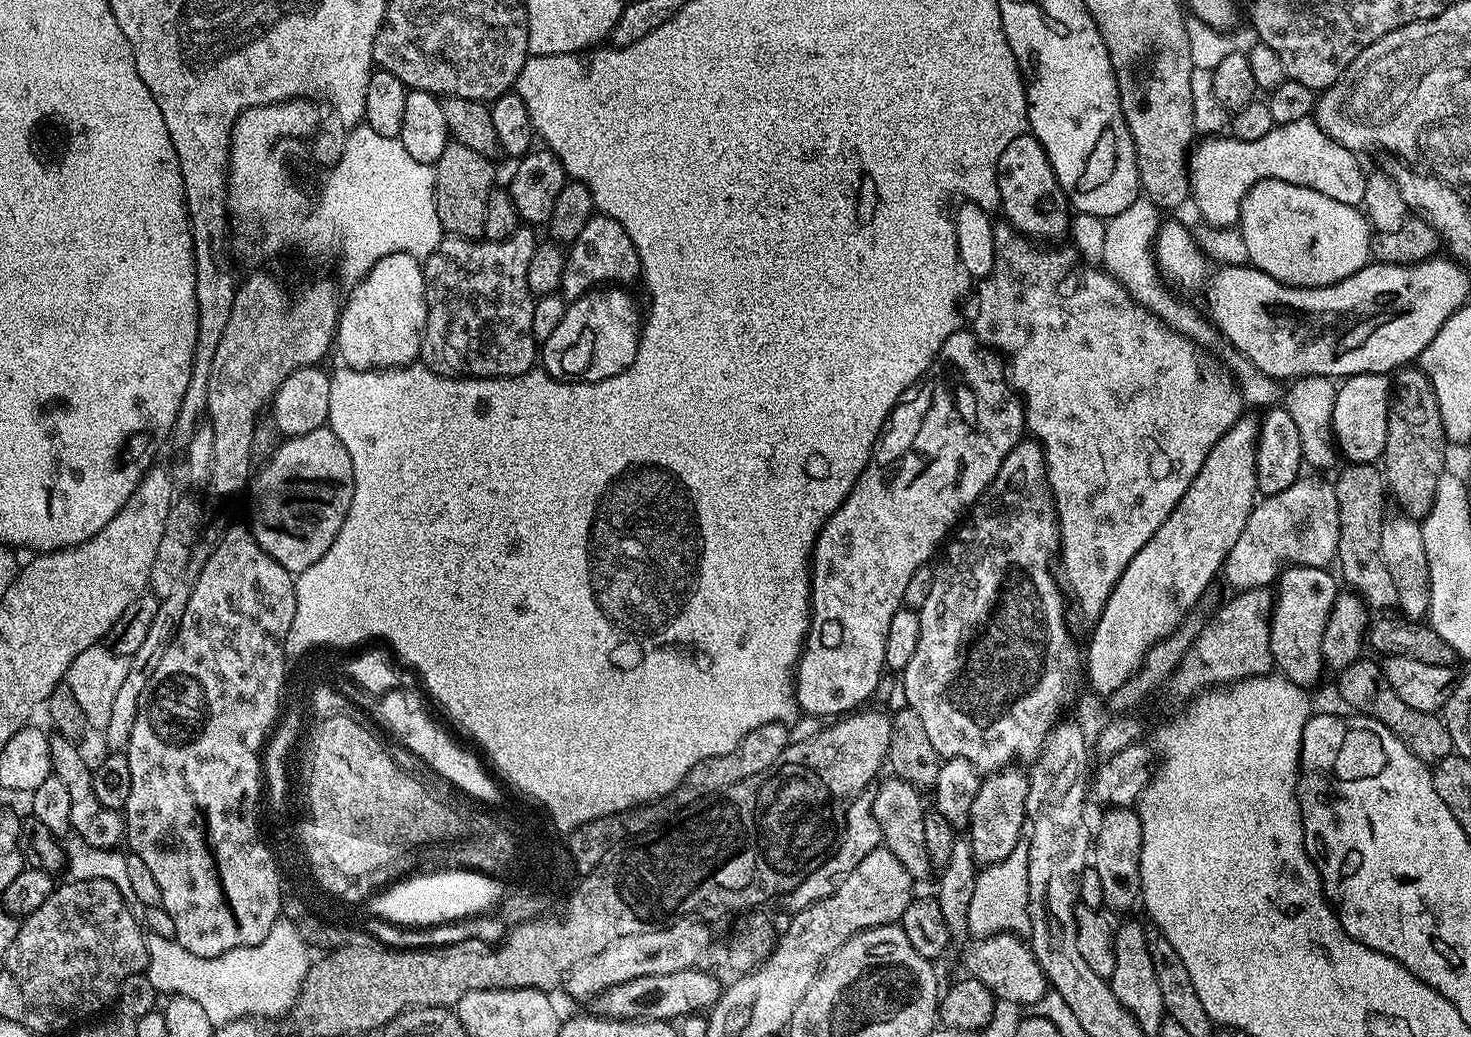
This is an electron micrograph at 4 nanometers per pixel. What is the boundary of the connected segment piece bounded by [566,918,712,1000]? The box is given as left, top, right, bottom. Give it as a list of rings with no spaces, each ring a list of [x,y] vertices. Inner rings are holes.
[[[689,918],[677,920],[669,928],[650,930],[650,934],[630,934],[630,938],[618,938],[618,942],[610,942],[602,954],[594,954],[594,958],[586,958],[586,962],[579,964],[569,974],[566,989],[576,1000],[584,1000],[587,996],[598,998],[616,984],[625,984],[634,978],[674,974],[674,970],[693,967],[712,940],[712,932],[708,928],[711,927],[705,921]]]

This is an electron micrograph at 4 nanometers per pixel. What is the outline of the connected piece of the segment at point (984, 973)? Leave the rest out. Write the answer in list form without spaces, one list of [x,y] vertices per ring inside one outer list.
[[[1000,932],[997,936],[986,936],[975,941],[968,952],[968,968],[971,979],[982,982],[997,1001],[1009,1000],[1012,1004],[1034,1006],[1049,991],[1050,985],[1042,966],[1037,962],[1031,947],[1021,937]]]

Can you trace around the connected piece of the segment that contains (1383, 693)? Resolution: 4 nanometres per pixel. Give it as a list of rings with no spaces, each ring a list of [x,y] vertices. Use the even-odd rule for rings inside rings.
[[[1359,658],[1352,665],[1341,668],[1338,677],[1340,681],[1337,682],[1336,688],[1340,691],[1341,698],[1352,707],[1349,709],[1353,713],[1382,722],[1382,726],[1393,732],[1406,746],[1406,750],[1414,754],[1414,758],[1418,758],[1426,765],[1434,766],[1442,758],[1453,755],[1450,730],[1446,730],[1443,719],[1435,712],[1414,710],[1414,706],[1402,702],[1394,686],[1390,686],[1379,663],[1375,664],[1372,660]]]

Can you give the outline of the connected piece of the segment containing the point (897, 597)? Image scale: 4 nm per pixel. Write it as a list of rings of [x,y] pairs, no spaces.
[[[957,330],[954,334],[950,334],[950,338],[942,342],[942,350],[938,350],[934,362],[928,367],[926,379],[915,385],[920,396],[924,396],[924,400],[916,396],[916,400],[912,400],[908,408],[900,407],[900,416],[896,416],[896,424],[892,424],[892,432],[888,432],[888,440],[884,440],[884,448],[880,448],[880,453],[876,456],[876,464],[868,464],[868,468],[856,480],[856,485],[852,487],[842,506],[834,510],[832,517],[824,523],[822,530],[817,534],[810,561],[812,620],[808,623],[804,650],[800,653],[800,660],[796,664],[796,701],[800,704],[801,713],[809,712],[812,716],[839,718],[849,712],[857,711],[863,705],[860,704],[863,700],[868,700],[875,694],[876,687],[880,684],[880,675],[885,675],[886,672],[884,667],[886,633],[890,631],[890,621],[893,620],[894,614],[902,606],[902,598],[910,578],[919,567],[927,565],[932,560],[930,558],[935,554],[936,547],[938,552],[945,537],[961,523],[962,517],[979,500],[986,486],[994,482],[994,474],[998,474],[998,466],[1002,466],[1006,454],[1010,454],[1013,446],[1025,435],[1024,401],[1014,391],[1011,383],[1004,381],[1003,384],[1000,381],[1000,372],[1002,376],[1001,357],[993,349],[984,347],[971,330]]]

